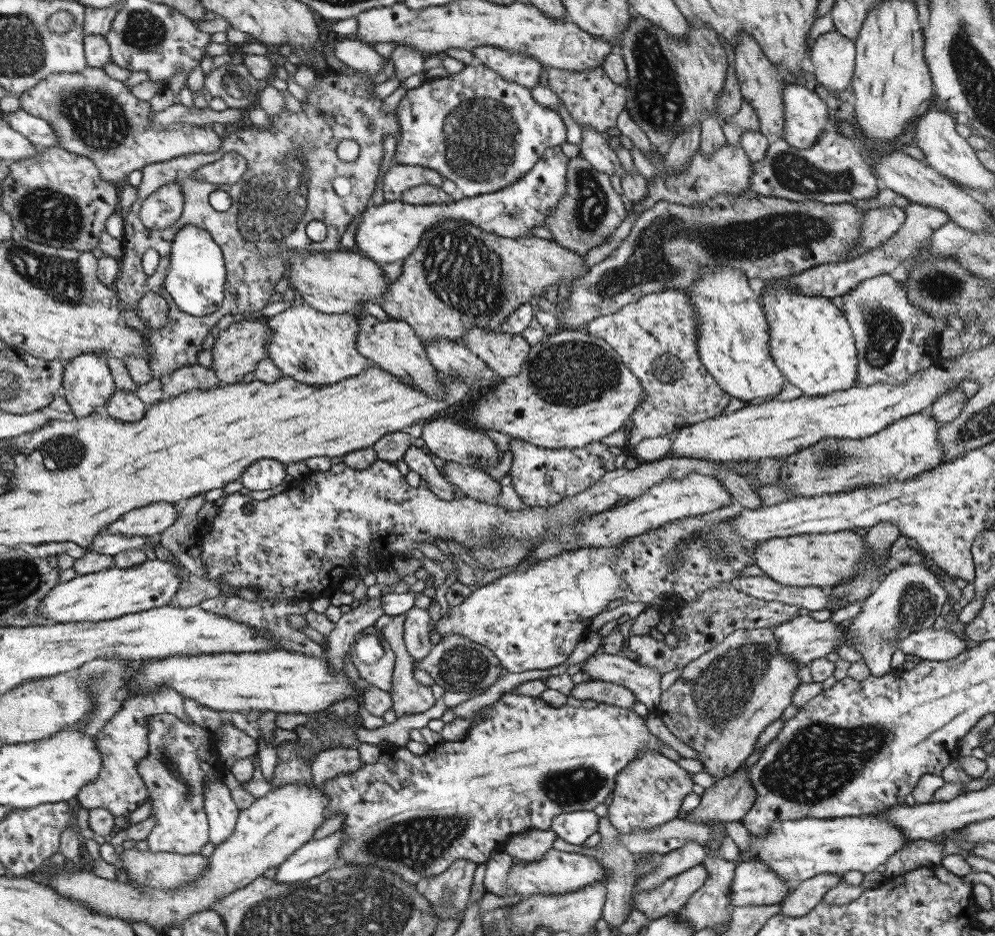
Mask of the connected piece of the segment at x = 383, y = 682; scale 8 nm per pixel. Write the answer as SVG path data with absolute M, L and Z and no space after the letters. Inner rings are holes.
M382 641L383 655L368 664L360 661L356 656L351 655L353 666L358 676L369 685L373 685L384 692L391 691L392 670L394 665L394 652L386 641Z

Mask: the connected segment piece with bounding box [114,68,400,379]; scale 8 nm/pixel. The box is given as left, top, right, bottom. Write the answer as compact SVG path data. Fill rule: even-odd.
M328 68L327 72L317 75L314 86L305 87L308 99L300 102L299 112L290 112L283 109L279 114L268 115L269 129L259 127L241 126L239 129L226 138L221 139L219 148L212 153L184 154L165 162L155 162L144 166L140 171L142 177L136 187L136 199L129 207L129 213L123 219L123 258L121 259L121 273L114 288L118 292L122 301L125 319L134 327L134 330L142 332L147 339L147 353L149 353L148 369L153 378L159 379L160 375L170 374L175 369L190 365L197 361L197 352L204 349L205 335L209 334L211 327L225 314L246 314L260 310L269 303L269 296L273 294L274 285L280 280L283 270L285 270L286 260L289 260L289 252L297 250L301 256L309 252L329 252L340 249L342 233L352 218L357 217L369 206L369 200L375 181L379 176L379 166L383 158L383 139L387 134L392 136L397 143L400 137L400 126L394 111L384 113L382 111L382 100L377 99L371 93L372 77L365 71L356 70L353 75L343 71ZM226 152L238 152L244 159L247 168L241 178L233 184L211 184L193 180L191 173L205 163L219 160ZM176 181L181 188L183 195L183 205L181 215L171 227L156 230L147 229L139 221L139 212L142 201L145 197L157 190L164 184ZM213 190L223 190L229 195L231 206L226 212L217 212L208 204L207 196ZM316 220L320 221L327 228L327 234L322 242L311 242L305 235L307 223ZM183 226L197 226L207 232L211 239L221 250L226 271L224 284L224 297L221 306L215 312L207 316L191 316L181 312L167 293L163 291L162 280L165 278L167 266L167 254L170 253L170 245L173 236L183 228ZM148 249L155 250L159 254L157 269L154 274L144 275L140 266L143 253ZM147 293L161 295L166 300L168 313L166 323L156 330L148 330L146 321L141 320L134 313L134 306Z

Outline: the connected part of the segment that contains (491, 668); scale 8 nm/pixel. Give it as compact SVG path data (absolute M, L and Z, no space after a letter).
M459 635L442 636L437 644L431 645L430 651L421 660L413 660L413 666L427 672L435 686L457 693L489 688L498 680L501 668L496 656L488 648Z

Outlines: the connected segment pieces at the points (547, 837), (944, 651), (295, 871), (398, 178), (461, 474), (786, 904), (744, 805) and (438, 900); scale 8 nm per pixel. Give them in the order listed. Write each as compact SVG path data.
M528 830L511 835L504 842L502 849L519 862L536 861L551 849L555 834L551 830Z
M923 629L896 642L896 649L928 661L943 661L957 656L971 644L946 629Z
M337 830L329 836L303 843L277 866L274 879L278 883L304 881L323 874L333 867L338 858L338 846L346 838L345 832Z
M396 163L383 176L383 198L385 202L399 201L401 193L410 188L427 184L439 187L442 181L442 176L434 170Z
M446 462L439 472L449 484L477 502L496 504L499 498L499 481L493 481L483 470L454 462Z
M823 873L807 880L794 884L794 891L779 903L781 914L795 918L807 914L817 903L824 892L841 882L841 877L836 874Z
M743 766L716 780L700 795L700 803L691 812L686 812L688 815L678 816L679 820L689 824L740 821L755 800L755 789L747 770Z
M457 859L427 883L422 895L432 904L435 913L441 914L441 920L458 919L465 912L475 867L474 862Z

